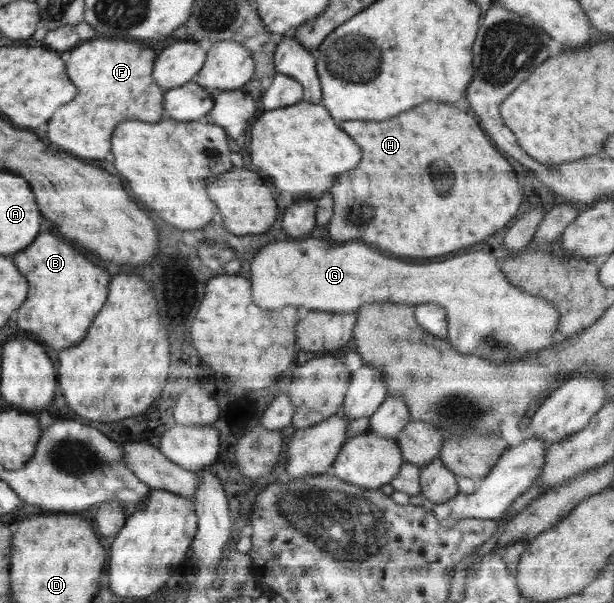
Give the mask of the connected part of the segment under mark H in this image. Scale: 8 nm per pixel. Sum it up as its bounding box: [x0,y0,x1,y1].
[328,101,521,257]

